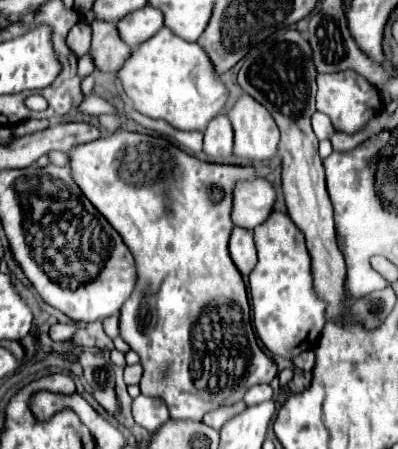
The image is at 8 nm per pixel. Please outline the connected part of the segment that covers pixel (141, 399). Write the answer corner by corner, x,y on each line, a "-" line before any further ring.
138,395
132,403
132,413
138,425
142,425
144,429
148,429
150,433
154,433
158,427
162,427
170,415
168,415
168,407
162,399
154,399
154,397
146,397
146,395

